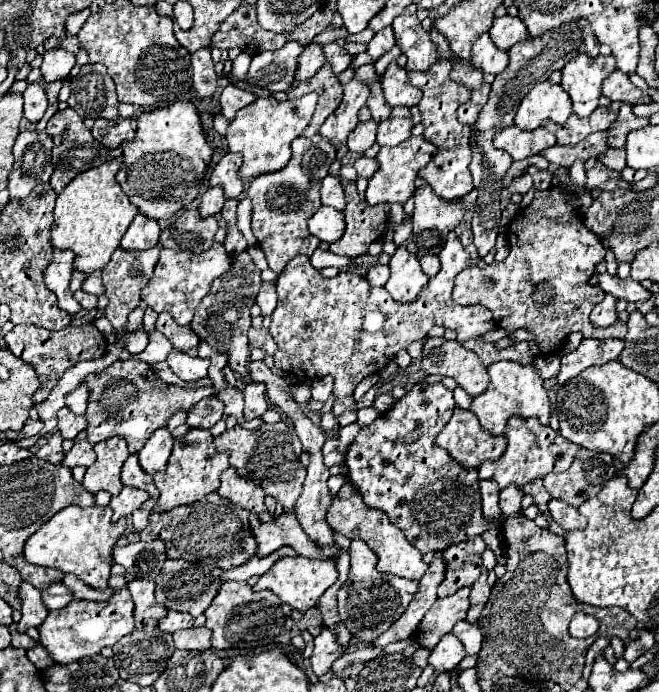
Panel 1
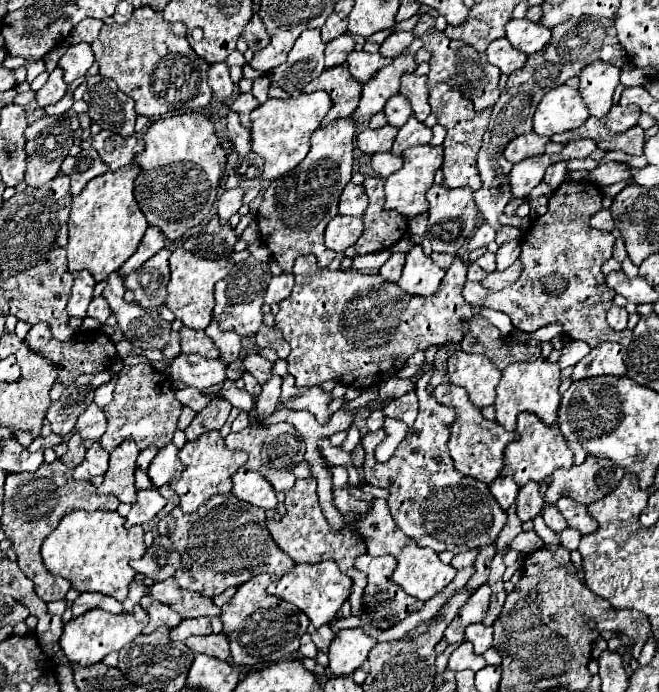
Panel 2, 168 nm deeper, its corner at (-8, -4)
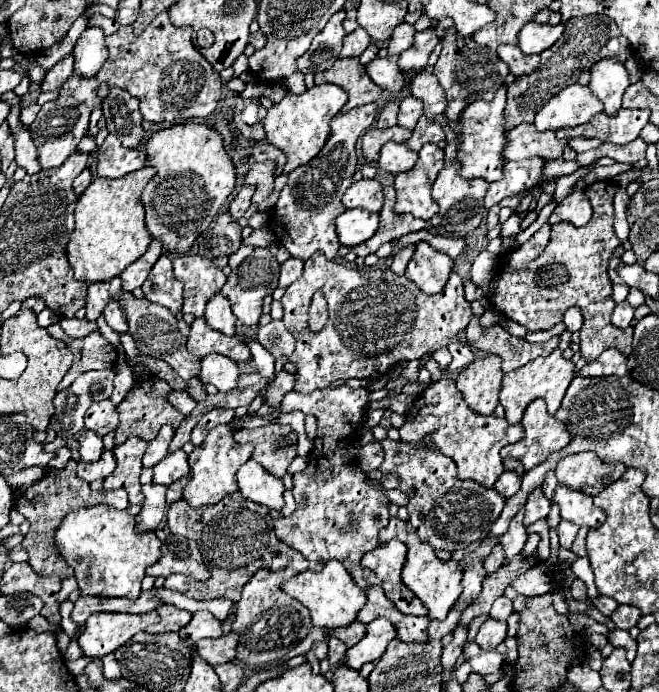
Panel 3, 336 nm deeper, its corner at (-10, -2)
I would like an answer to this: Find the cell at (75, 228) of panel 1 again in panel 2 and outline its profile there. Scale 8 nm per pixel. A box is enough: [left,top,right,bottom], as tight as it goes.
[68,163,148,281]

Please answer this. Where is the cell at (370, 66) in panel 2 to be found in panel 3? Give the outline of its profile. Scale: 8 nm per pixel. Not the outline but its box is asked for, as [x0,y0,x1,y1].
[366,55,408,93]

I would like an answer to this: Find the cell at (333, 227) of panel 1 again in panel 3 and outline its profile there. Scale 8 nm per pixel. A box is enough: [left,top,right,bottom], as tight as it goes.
[336,209,380,247]

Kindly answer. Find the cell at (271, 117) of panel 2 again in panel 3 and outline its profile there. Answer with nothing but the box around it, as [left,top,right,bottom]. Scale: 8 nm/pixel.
[262,83,348,173]

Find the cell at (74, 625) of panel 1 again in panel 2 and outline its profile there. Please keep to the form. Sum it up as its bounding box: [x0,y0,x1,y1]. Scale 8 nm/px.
[60,605,148,667]

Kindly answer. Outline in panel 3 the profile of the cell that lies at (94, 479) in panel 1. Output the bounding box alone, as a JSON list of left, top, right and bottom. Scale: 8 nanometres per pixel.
[104,437,148,505]

